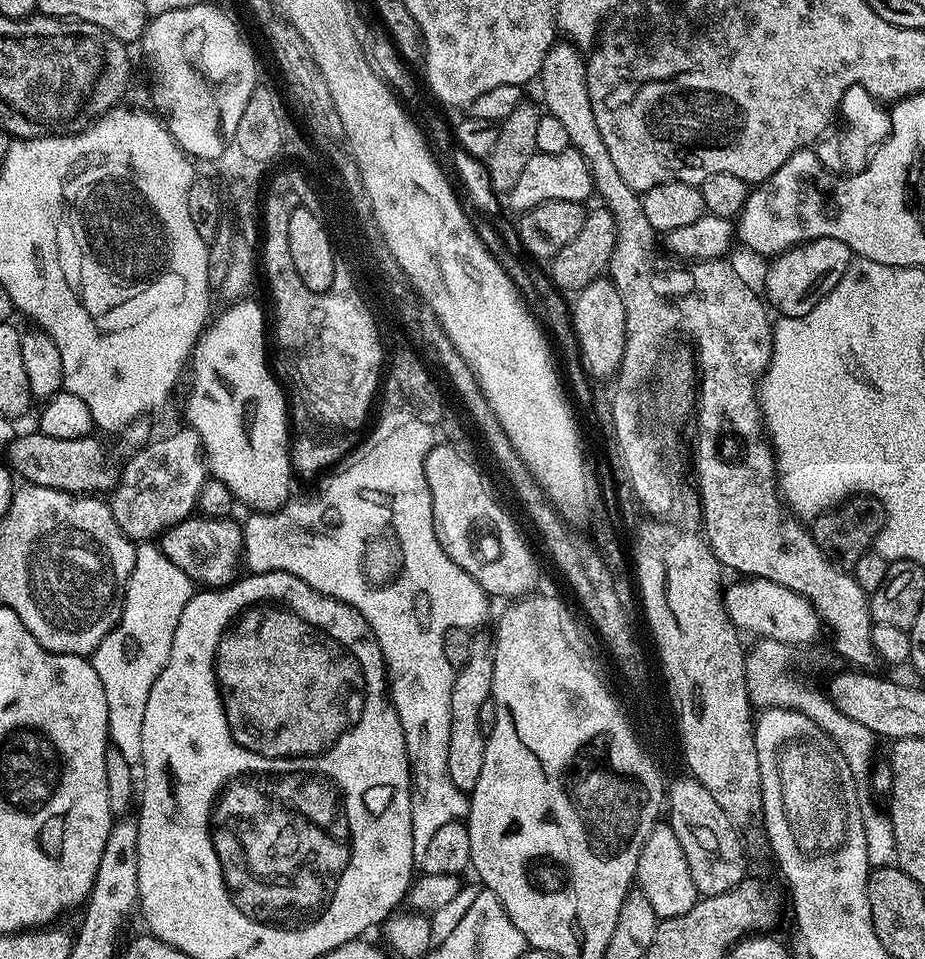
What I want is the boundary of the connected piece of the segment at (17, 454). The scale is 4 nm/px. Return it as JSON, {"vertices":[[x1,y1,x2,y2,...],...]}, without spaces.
{"vertices":[[39,430,30,434,15,435,5,449,4,455,13,473,25,483,46,486,73,495,94,494,107,491,114,482,113,475,104,466,104,454,97,437,83,436,80,439,51,438]]}

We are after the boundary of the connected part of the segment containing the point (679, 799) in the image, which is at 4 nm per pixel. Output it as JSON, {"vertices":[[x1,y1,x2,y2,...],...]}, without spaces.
{"vertices":[[691,778,676,780,673,784,671,781,666,800,669,805,672,803,670,823,674,834,678,834,678,842,682,842,682,854,686,854,686,866,690,866,690,878,694,878,697,893,701,897,726,894,726,890,745,880,748,864,736,833,739,832,737,825,722,814,722,806,714,802,710,790]]}

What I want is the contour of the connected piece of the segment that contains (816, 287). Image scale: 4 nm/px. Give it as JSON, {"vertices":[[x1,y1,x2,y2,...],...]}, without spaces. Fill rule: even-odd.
{"vertices":[[836,236,796,243,784,249,769,263,763,295,773,309,777,308,780,316,804,316,822,297,830,294,834,286,838,286,842,274,846,274,853,259,852,249,847,248]]}

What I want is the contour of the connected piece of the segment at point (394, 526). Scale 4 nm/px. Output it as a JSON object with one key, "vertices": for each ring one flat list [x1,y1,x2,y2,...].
{"vertices":[[386,422,371,431,369,436,367,433,363,437,351,459,335,473,337,476,317,496,309,500,292,498,276,512,249,515,249,520,242,524,242,560,249,573,285,572,306,582,323,596,350,605,366,618,384,655,386,687,406,738,408,766,412,770,412,833,414,846,422,850,446,822,468,814,469,797,450,782,450,770,446,766,450,750,450,694,454,670,450,662,446,662,444,638,453,630,476,630,488,616,490,597,478,581,455,564,446,550,442,550,436,537,424,465,438,440,434,428]]}

